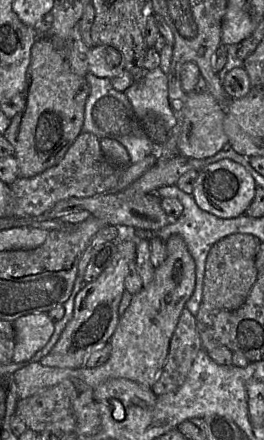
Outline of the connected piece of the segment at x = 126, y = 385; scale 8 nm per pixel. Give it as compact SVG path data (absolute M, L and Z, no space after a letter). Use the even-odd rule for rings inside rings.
M124 378L103 382L94 390L93 396L98 403L108 399L117 399L124 406L136 405L142 408L153 407L157 398L150 387Z

